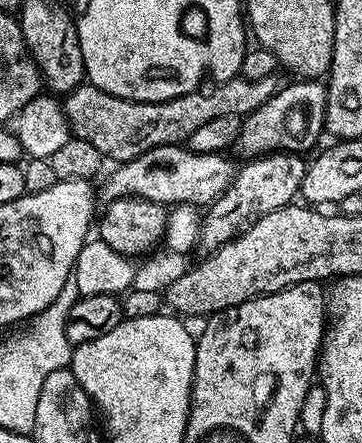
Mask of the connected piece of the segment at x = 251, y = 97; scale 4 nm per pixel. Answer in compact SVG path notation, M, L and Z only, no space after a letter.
M237 75L228 81L215 83L208 93L196 91L174 97L168 101L130 101L117 95L109 95L97 86L84 83L66 94L62 102L67 114L70 132L74 136L85 139L85 143L93 143L104 158L112 162L122 163L137 159L137 155L145 155L145 151L153 151L153 147L166 145L183 145L205 123L212 119L221 119L221 115L233 115L240 119L248 113L257 111L261 103L269 103L273 95L281 88L278 76L265 79L249 79Z

